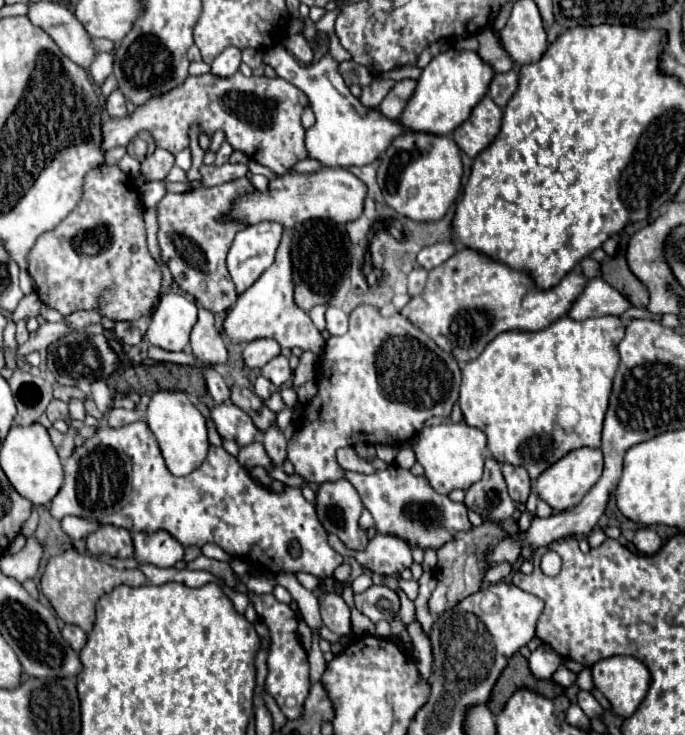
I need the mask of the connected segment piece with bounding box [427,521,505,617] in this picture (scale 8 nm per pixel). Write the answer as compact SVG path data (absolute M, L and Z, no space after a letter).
M485 521L481 527L473 527L467 533L459 533L459 535L455 535L455 539L451 543L437 549L437 557L439 557L439 563L435 567L437 587L435 587L435 591L427 603L431 615L439 617L441 613L453 609L465 597L469 597L481 589L481 577L485 573L485 563L481 561L481 555L485 553L487 547L495 545L503 537L505 537L505 533L499 525Z

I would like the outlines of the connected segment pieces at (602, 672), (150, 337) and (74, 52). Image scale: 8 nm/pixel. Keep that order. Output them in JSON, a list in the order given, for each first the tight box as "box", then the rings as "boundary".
[{"box":[591,657,651,717],"boundary":[[[609,657],[591,667],[595,687],[611,703],[619,717],[631,717],[649,689],[651,677],[643,663],[633,657]]]},{"box":[145,293,195,351],"boundary":[[[163,293],[145,337],[155,347],[167,351],[183,351],[189,345],[189,333],[195,321],[195,303],[187,301],[183,295]]]},{"box":[27,1,97,69],"boundary":[[[27,1],[27,7],[29,21],[49,33],[73,63],[89,69],[97,51],[91,45],[89,33],[75,15],[65,5],[55,1]]]}]

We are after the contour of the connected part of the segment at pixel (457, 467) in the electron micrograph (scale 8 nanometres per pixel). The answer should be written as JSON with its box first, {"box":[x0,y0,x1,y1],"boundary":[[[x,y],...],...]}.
{"box":[413,423,487,495],"boundary":[[[441,423],[425,427],[415,443],[413,451],[417,455],[417,461],[425,469],[425,479],[429,485],[441,493],[449,495],[455,489],[469,489],[469,485],[477,483],[483,475],[483,461],[487,457],[487,439],[481,429],[469,427],[467,423]]]}

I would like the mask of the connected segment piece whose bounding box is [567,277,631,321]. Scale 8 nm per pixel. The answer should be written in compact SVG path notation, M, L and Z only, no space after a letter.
M595 277L587 281L579 297L573 301L567 317L575 321L583 321L601 315L621 315L627 307L631 307L631 303L623 295L619 295L601 277Z

